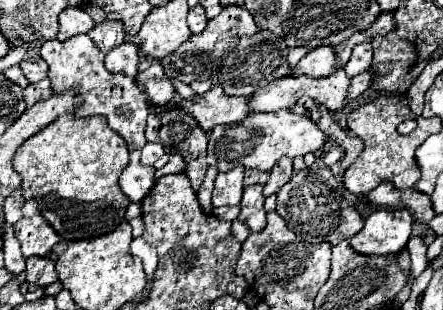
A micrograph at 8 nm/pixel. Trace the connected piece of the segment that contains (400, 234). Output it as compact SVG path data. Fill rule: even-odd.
M377 210L365 220L365 226L349 240L349 244L359 254L397 254L405 248L411 226L413 216L409 210Z

